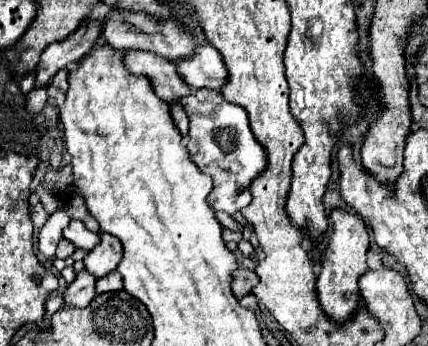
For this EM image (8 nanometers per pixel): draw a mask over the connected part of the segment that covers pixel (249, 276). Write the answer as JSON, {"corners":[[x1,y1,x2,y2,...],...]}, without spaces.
{"corners":[[238,268,234,272,234,282,232,282,232,292,236,298,242,298,246,294,250,294,250,290,258,284,258,276,248,270,248,268]]}

